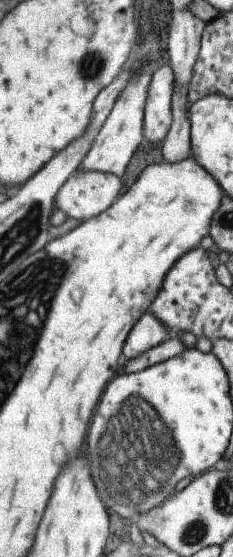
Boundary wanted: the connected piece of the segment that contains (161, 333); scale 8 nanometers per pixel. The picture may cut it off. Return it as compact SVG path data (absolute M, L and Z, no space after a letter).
M145 312L133 325L133 329L129 331L129 335L125 339L123 357L135 359L141 353L145 353L147 349L161 343L167 331L167 327L161 325L161 321L157 321L155 317L149 315L149 312Z

